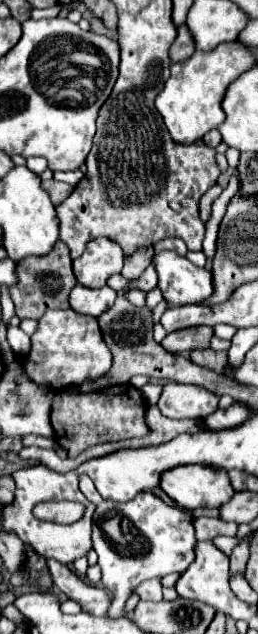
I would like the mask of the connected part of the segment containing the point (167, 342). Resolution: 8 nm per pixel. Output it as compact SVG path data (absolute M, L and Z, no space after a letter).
M188 327L188 329L168 333L162 339L162 345L164 345L164 349L168 349L168 353L208 349L212 335L214 335L214 329L210 329L210 327Z

